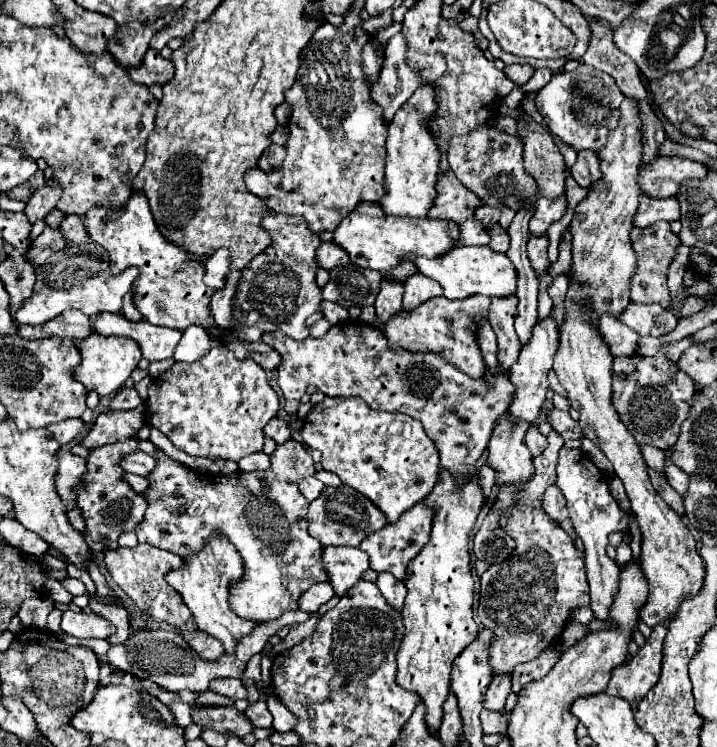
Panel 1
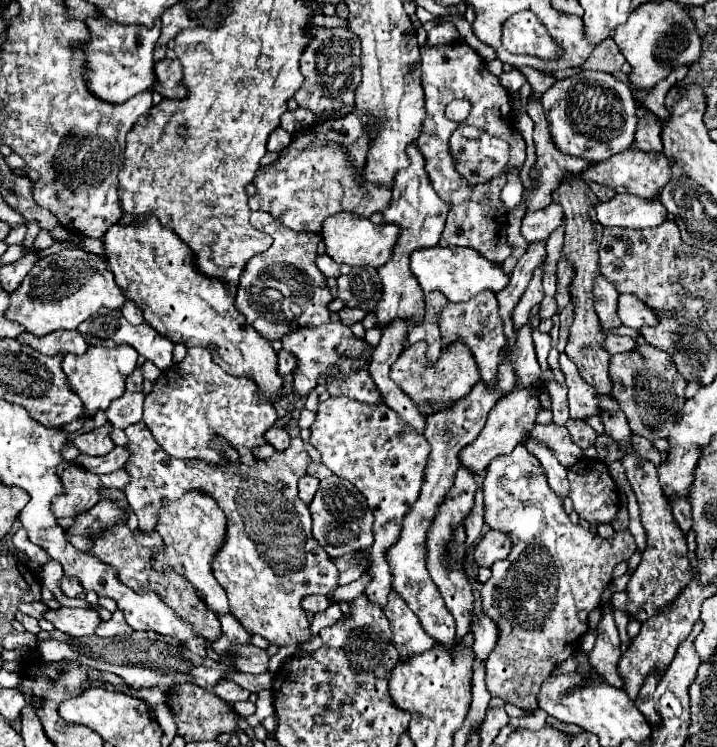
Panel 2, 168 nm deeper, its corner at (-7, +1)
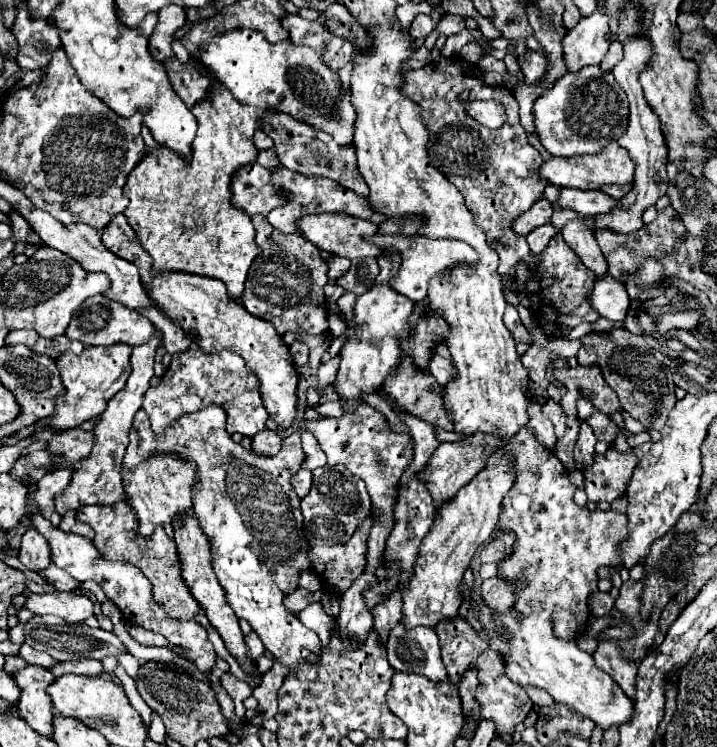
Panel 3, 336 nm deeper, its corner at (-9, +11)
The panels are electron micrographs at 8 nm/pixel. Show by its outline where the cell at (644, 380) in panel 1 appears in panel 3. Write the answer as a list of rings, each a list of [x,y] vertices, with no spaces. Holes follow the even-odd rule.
[[[622,328],[610,330],[606,336],[590,332],[582,338],[582,346],[576,354],[580,366],[598,366],[608,386],[618,394],[622,408],[640,424],[650,430],[662,430],[668,412],[676,404],[672,374],[664,366],[664,356],[650,348],[642,336],[634,336]]]

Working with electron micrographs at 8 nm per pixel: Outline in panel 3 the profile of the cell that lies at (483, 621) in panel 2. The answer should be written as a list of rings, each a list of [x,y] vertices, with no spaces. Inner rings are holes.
[[[499,577],[484,580],[482,596],[484,596],[484,602],[496,612],[509,612],[515,602],[514,587]]]

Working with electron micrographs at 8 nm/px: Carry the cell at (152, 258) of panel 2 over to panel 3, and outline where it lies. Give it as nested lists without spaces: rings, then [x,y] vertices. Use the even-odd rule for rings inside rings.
[[[110,222],[102,236],[104,246],[114,252],[116,256],[132,262],[142,278],[142,284],[148,290],[148,296],[152,302],[174,322],[178,322],[184,330],[196,330],[200,336],[196,338],[196,344],[200,344],[204,350],[230,350],[236,352],[246,360],[246,366],[254,370],[260,378],[260,394],[264,400],[264,406],[268,410],[268,416],[280,426],[290,428],[296,418],[296,388],[298,388],[298,368],[294,366],[294,360],[288,352],[288,344],[282,340],[282,336],[276,332],[272,324],[266,320],[260,320],[256,316],[250,316],[246,308],[242,308],[238,302],[230,300],[226,294],[226,286],[220,280],[214,278],[202,278],[194,274],[182,274],[182,272],[164,272],[158,278],[152,276],[152,258],[150,254],[140,246],[136,240],[132,228],[126,224],[118,226],[116,222]]]

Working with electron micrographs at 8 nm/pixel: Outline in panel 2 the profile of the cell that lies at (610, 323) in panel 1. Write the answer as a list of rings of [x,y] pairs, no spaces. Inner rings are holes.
[[[602,276],[594,282],[594,308],[606,330],[622,326],[622,322],[618,322],[618,290]]]

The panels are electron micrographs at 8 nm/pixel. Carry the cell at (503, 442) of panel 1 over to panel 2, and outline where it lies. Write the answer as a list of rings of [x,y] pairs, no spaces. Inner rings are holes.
[[[518,444],[510,454],[494,458],[494,462],[486,468],[484,502],[486,524],[508,534],[512,540],[508,558],[492,566],[492,576],[482,586],[482,610],[498,622],[500,630],[500,638],[484,664],[486,686],[492,696],[512,702],[518,708],[536,710],[536,694],[542,682],[550,676],[554,666],[562,664],[568,656],[572,656],[572,652],[578,650],[580,636],[588,630],[588,614],[600,606],[602,592],[612,582],[614,566],[628,560],[636,552],[636,542],[628,530],[616,532],[612,540],[600,540],[598,534],[572,524],[564,512],[562,500],[548,486],[546,472],[538,466],[538,458],[534,458],[522,444]]]

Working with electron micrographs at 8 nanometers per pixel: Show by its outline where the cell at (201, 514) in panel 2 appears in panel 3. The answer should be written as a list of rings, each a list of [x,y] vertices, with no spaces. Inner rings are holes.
[[[172,452],[150,456],[146,462],[140,462],[136,468],[132,468],[132,472],[124,472],[124,468],[120,468],[120,476],[122,476],[122,488],[126,490],[124,502],[136,512],[140,524],[138,528],[140,536],[150,536],[156,526],[172,522],[176,512],[184,512],[192,508],[192,486],[196,482],[196,466],[188,464],[188,460],[180,460],[180,456],[172,456]]]

